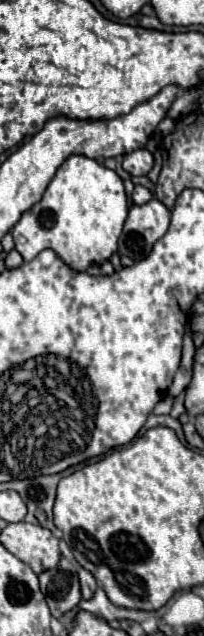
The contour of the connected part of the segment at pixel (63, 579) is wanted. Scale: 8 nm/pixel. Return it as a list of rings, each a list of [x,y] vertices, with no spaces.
[[[61,558],[57,570],[41,572],[39,582],[53,618],[61,618],[81,602],[79,578],[67,558]]]

